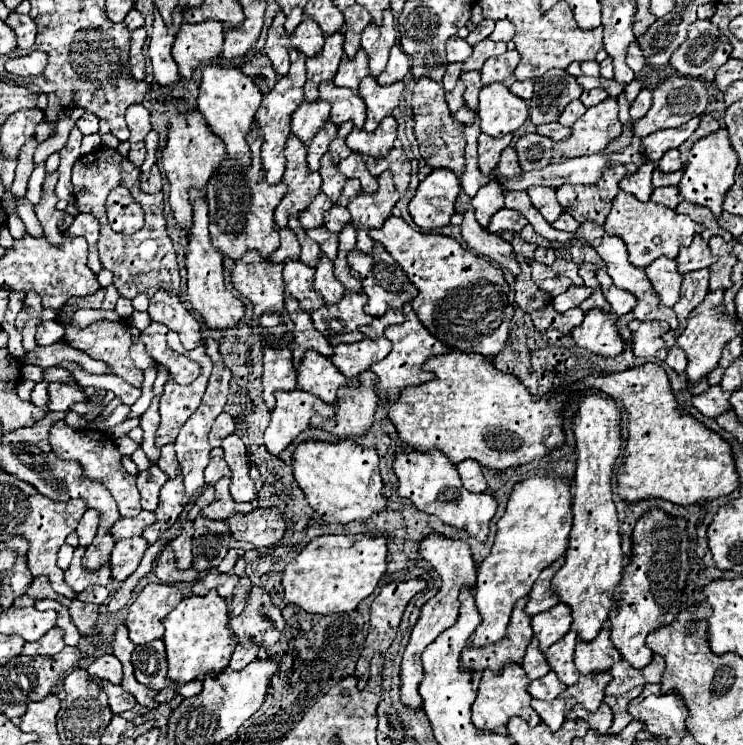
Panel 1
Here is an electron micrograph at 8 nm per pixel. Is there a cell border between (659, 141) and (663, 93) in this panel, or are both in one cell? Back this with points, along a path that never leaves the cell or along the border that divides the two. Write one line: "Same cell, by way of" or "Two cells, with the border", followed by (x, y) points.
Two cells, with the border (641, 139), (657, 131), (679, 128), (680, 126), (686, 124), (686, 122), (689, 122), (694, 118), (700, 117)

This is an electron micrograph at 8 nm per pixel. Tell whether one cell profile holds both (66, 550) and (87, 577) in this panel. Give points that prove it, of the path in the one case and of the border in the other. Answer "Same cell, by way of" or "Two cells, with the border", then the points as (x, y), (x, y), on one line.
Two cells, with the border (64, 571), (68, 569), (68, 566), (70, 566), (70, 562), (72, 561), (75, 548)

